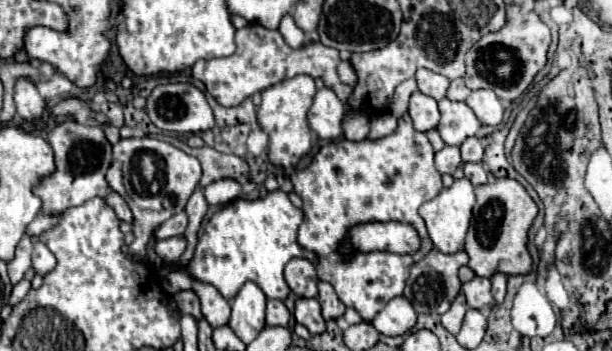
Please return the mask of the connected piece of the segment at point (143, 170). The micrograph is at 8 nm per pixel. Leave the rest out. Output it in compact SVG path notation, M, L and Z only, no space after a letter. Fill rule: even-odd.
M143 137L143 139L121 139L117 145L113 145L113 163L107 171L107 183L113 191L117 191L129 205L131 213L133 213L133 235L135 235L135 241L129 245L129 255L133 259L144 260L146 255L146 245L151 237L151 233L163 223L167 221L169 217L173 217L175 213L181 213L191 197L191 193L195 191L195 187L199 185L199 179L201 179L201 165L195 157L183 153L181 149L173 147L171 143L167 141L159 141L155 137ZM133 161L139 161L139 165L133 165Z

